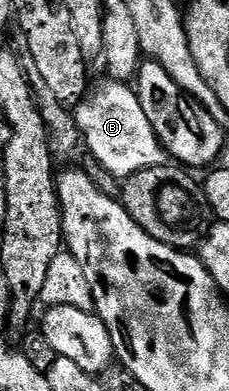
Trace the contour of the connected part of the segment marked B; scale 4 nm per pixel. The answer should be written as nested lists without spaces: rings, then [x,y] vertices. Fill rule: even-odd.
[[[103,79],[90,90],[90,93],[81,99],[73,109],[74,123],[80,133],[82,142],[87,145],[88,154],[95,156],[99,163],[118,179],[126,179],[134,173],[142,171],[145,168],[161,167],[168,164],[169,158],[161,142],[155,137],[151,123],[147,115],[142,111],[137,92],[126,83],[121,83],[116,79]]]

